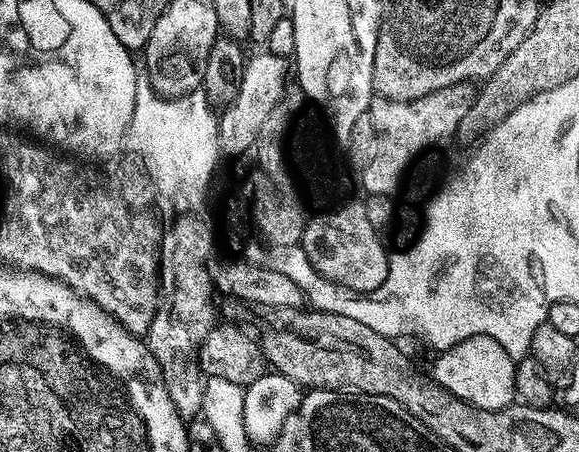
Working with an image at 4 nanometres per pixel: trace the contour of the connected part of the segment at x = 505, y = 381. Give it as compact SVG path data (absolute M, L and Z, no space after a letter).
M478 334L472 338L461 340L450 350L440 353L437 358L439 359L435 362L434 384L443 386L448 393L460 398L463 402L468 402L469 405L482 410L500 410L516 401L514 384L516 359L511 358L509 352L505 352L505 348L501 348L501 344L497 344L497 340L484 334Z

